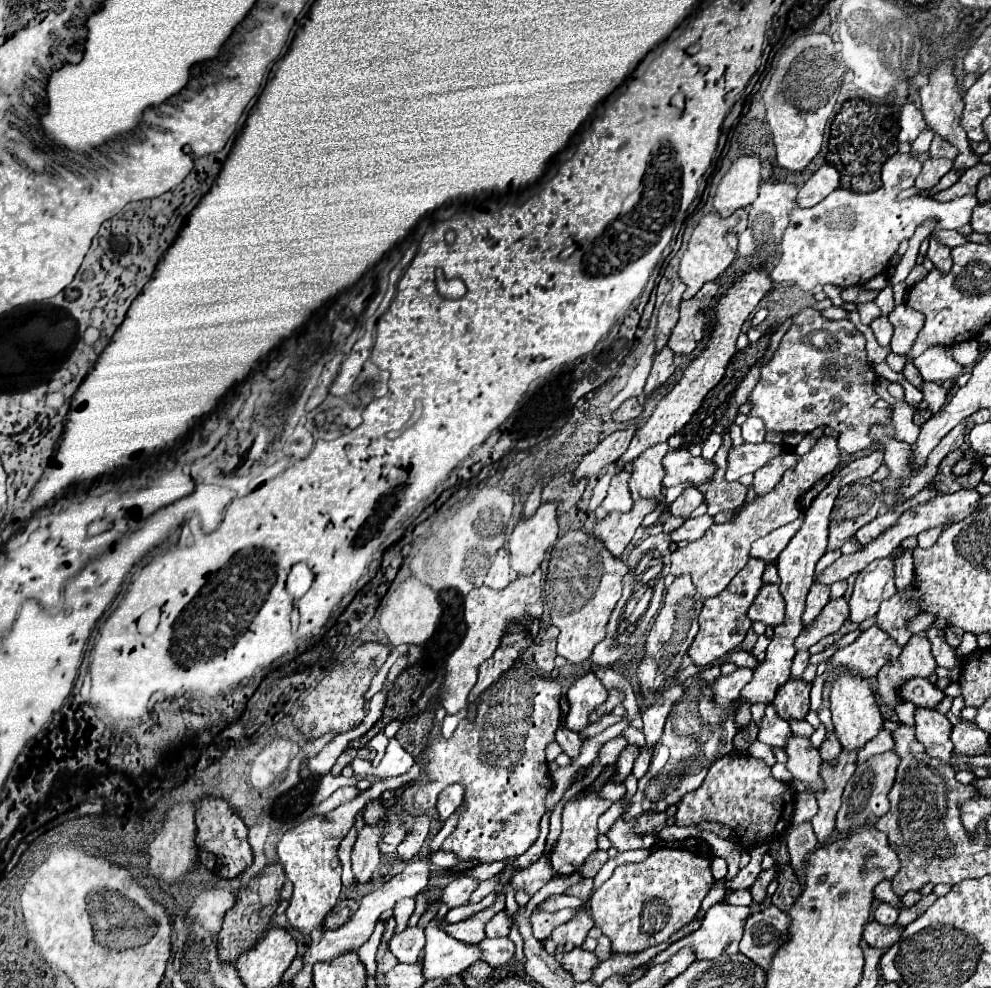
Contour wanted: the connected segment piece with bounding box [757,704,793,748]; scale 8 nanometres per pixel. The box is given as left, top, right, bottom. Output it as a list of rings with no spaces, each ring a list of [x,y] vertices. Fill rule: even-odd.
[[[769,704],[767,710],[765,710],[765,716],[763,716],[763,724],[759,728],[759,736],[757,740],[759,742],[765,742],[769,746],[779,746],[779,748],[785,748],[787,746],[787,740],[791,738],[791,728],[789,728],[789,722],[781,720],[775,712],[775,708]]]

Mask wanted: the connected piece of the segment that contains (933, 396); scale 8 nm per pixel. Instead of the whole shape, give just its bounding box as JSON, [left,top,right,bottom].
[923,382,947,414]

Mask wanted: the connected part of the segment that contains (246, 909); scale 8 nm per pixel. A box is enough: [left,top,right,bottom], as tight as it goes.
[217,864,285,962]

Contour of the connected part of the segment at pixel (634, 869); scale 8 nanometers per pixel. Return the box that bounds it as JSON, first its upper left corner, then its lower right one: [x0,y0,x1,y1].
[589,848,713,952]

